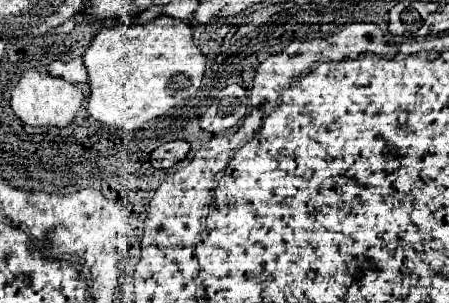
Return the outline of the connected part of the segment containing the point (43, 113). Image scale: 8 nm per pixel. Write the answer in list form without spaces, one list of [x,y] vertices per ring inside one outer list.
[[[28,67],[22,71],[20,81],[12,93],[12,111],[26,123],[26,125],[58,125],[66,127],[72,123],[76,111],[80,109],[84,101],[82,89],[78,85],[72,85],[64,81],[62,77],[52,77],[48,73],[40,73],[34,67]]]

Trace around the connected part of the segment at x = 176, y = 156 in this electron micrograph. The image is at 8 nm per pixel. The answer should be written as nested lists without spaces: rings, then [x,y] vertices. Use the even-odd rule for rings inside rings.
[[[170,141],[170,143],[164,143],[164,145],[160,145],[158,149],[152,151],[150,163],[156,169],[170,169],[180,159],[184,159],[188,151],[190,151],[190,143],[188,141]]]

